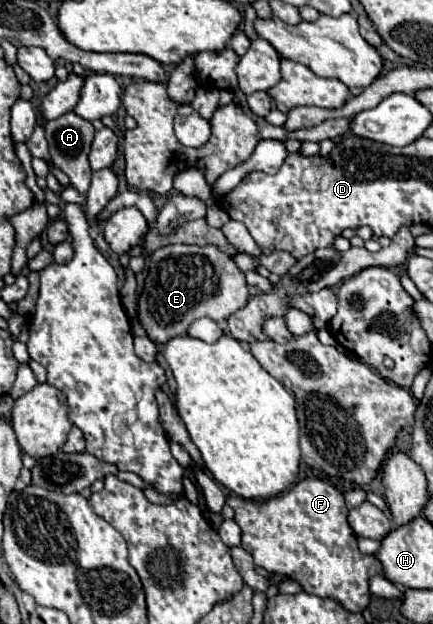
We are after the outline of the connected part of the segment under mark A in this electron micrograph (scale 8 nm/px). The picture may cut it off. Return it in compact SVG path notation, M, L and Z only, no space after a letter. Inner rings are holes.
M69 111L69 113L53 119L53 121L47 121L47 125L45 125L45 137L47 137L47 143L49 143L53 163L55 163L55 167L59 167L61 171L65 171L69 175L71 185L79 193L87 193L87 189L91 185L91 169L89 169L87 155L89 155L89 149L91 149L93 133L95 133L95 127L91 125L91 121L79 117L73 111Z

